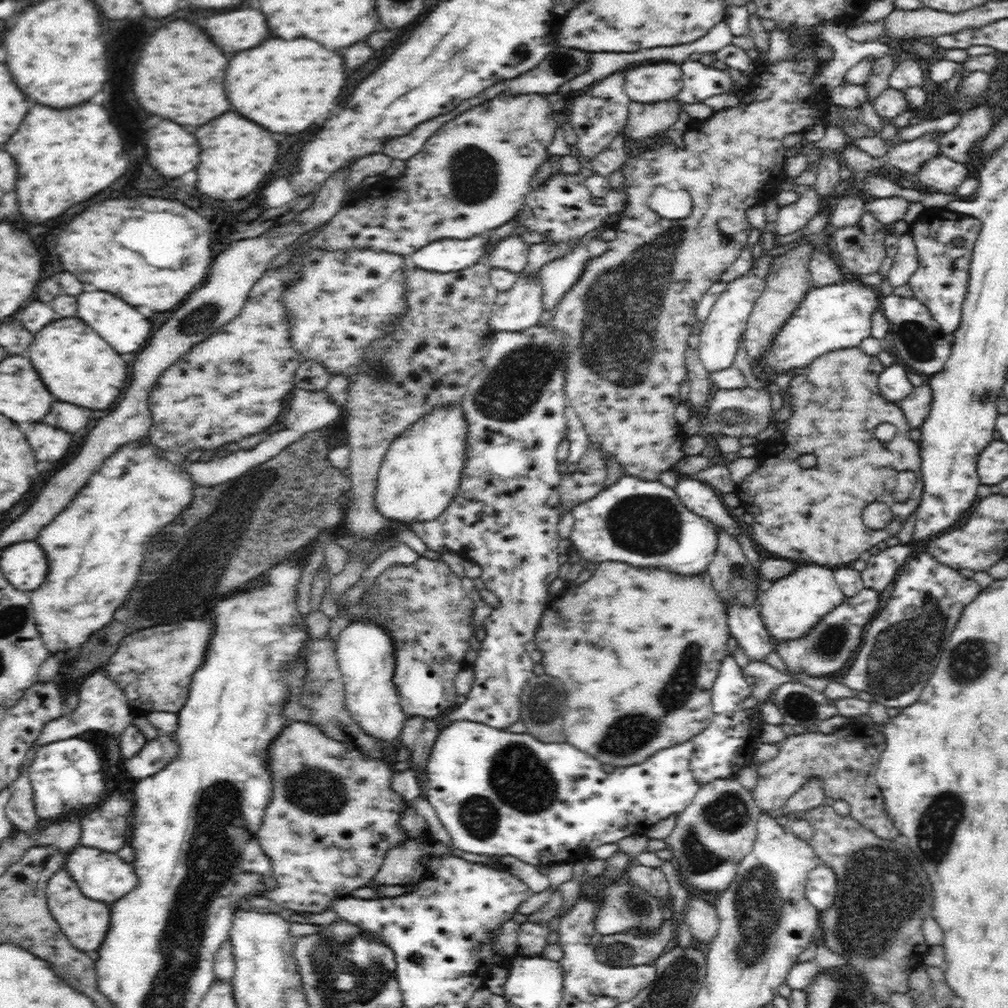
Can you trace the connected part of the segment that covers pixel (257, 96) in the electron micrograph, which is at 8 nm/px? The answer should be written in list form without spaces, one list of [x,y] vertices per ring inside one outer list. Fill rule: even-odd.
[[[270,38],[252,50],[236,54],[224,76],[224,90],[238,114],[278,134],[296,134],[312,124],[322,124],[342,94],[346,84],[346,68],[356,68],[372,58],[372,48],[366,44],[350,46],[340,54],[328,52],[318,42],[296,38]],[[344,58],[344,60],[342,60]]]

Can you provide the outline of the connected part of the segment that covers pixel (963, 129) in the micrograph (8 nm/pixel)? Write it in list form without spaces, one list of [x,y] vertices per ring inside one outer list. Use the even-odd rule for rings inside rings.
[[[990,105],[972,107],[960,116],[960,124],[938,136],[940,154],[967,165],[973,160],[974,144],[992,129],[994,112]]]

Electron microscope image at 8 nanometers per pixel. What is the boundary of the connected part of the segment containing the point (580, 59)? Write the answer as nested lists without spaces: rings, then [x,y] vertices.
[[[556,46],[536,68],[510,79],[503,92],[508,96],[556,93],[559,86],[590,69],[591,60],[590,52]]]

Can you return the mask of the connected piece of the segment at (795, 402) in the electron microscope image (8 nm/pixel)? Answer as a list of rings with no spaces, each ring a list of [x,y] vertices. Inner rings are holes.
[[[856,346],[832,350],[808,366],[794,370],[788,386],[789,407],[782,416],[787,424],[782,444],[770,448],[768,453],[760,451],[758,470],[746,476],[734,490],[742,506],[754,516],[754,524],[747,527],[750,538],[764,550],[782,558],[796,558],[822,566],[844,566],[858,559],[864,550],[872,546],[884,546],[888,538],[900,532],[904,525],[902,522],[919,507],[923,491],[919,443],[910,439],[911,426],[907,423],[903,410],[897,403],[880,396],[878,378],[884,369],[877,356],[870,356]],[[882,422],[896,427],[896,434],[889,443],[880,443],[873,434],[874,428]],[[802,454],[814,454],[818,464],[810,470],[792,464]],[[903,470],[914,472],[920,480],[914,482],[914,488],[906,502],[894,502],[892,492],[896,486],[896,476]],[[870,502],[884,502],[892,508],[892,524],[884,530],[870,530],[864,526],[862,508],[866,508]]]

